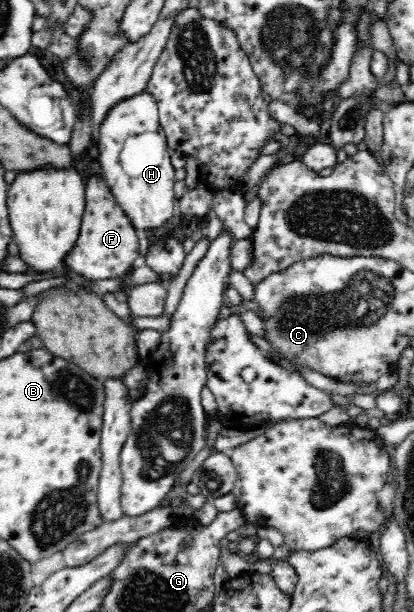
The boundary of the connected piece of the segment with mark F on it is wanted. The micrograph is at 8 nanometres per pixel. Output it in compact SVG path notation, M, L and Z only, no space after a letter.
M103 174L92 175L85 187L85 210L73 248L64 256L63 265L90 281L121 277L138 257L139 235L125 211L116 203Z

